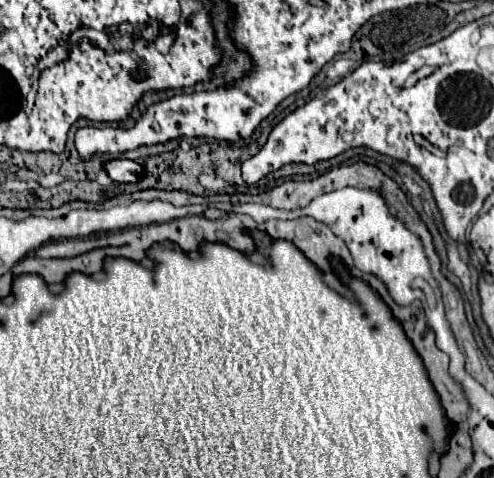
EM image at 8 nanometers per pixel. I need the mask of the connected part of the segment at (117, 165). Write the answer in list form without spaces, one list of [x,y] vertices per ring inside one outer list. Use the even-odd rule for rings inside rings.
[[[109,160],[105,164],[105,170],[115,182],[127,182],[127,184],[135,184],[143,174],[143,166],[133,160]]]

